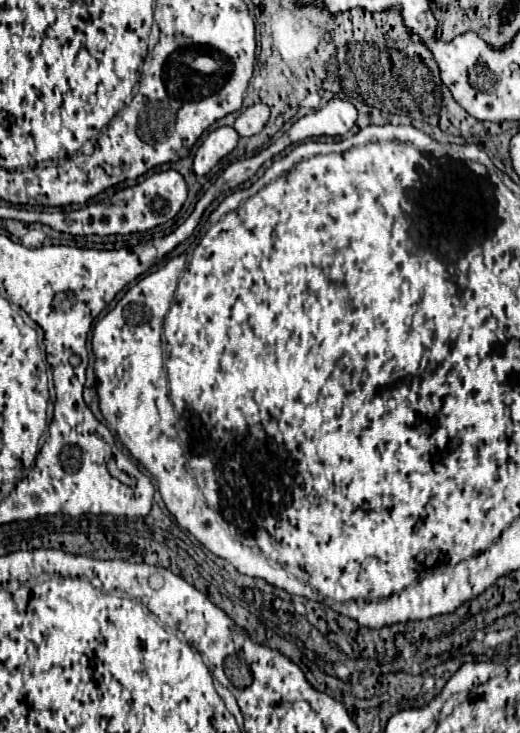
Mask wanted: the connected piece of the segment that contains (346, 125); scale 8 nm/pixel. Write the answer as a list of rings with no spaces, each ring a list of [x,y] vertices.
[[[330,99],[316,113],[298,119],[292,125],[292,131],[286,133],[286,139],[290,139],[290,143],[298,143],[308,137],[346,135],[350,133],[354,123],[356,123],[356,107],[352,107],[352,103],[342,99]]]

